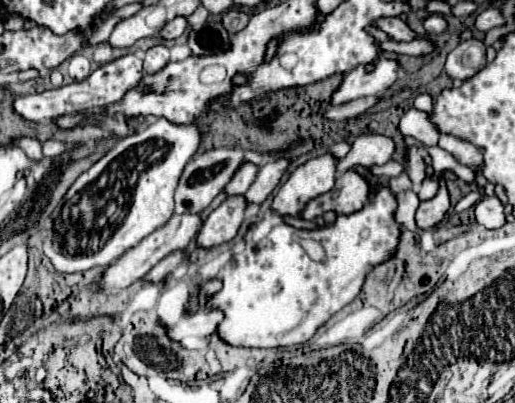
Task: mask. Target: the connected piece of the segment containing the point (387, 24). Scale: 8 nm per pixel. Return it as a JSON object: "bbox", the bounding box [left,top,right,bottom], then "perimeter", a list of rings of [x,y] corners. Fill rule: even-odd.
{"bbox":[372,16,416,42],"perimeter":[[[392,16],[392,18],[376,18],[372,20],[372,26],[380,28],[382,32],[388,34],[390,40],[398,40],[398,42],[410,42],[416,32],[412,32],[404,20],[400,20],[398,16]]]}

